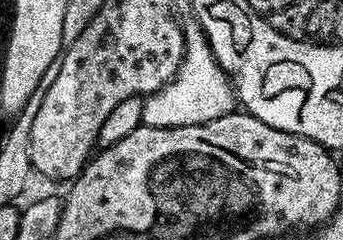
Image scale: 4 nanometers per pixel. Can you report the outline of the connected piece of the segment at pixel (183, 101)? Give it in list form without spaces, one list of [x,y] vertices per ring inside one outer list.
[[[194,18],[182,21],[183,26],[183,61],[177,70],[177,74],[163,88],[152,92],[143,102],[143,123],[158,128],[172,128],[173,126],[193,126],[204,124],[210,120],[216,120],[220,115],[229,114],[237,104],[235,89],[231,87],[231,81],[221,70],[216,62],[213,50],[209,46],[203,27]]]

